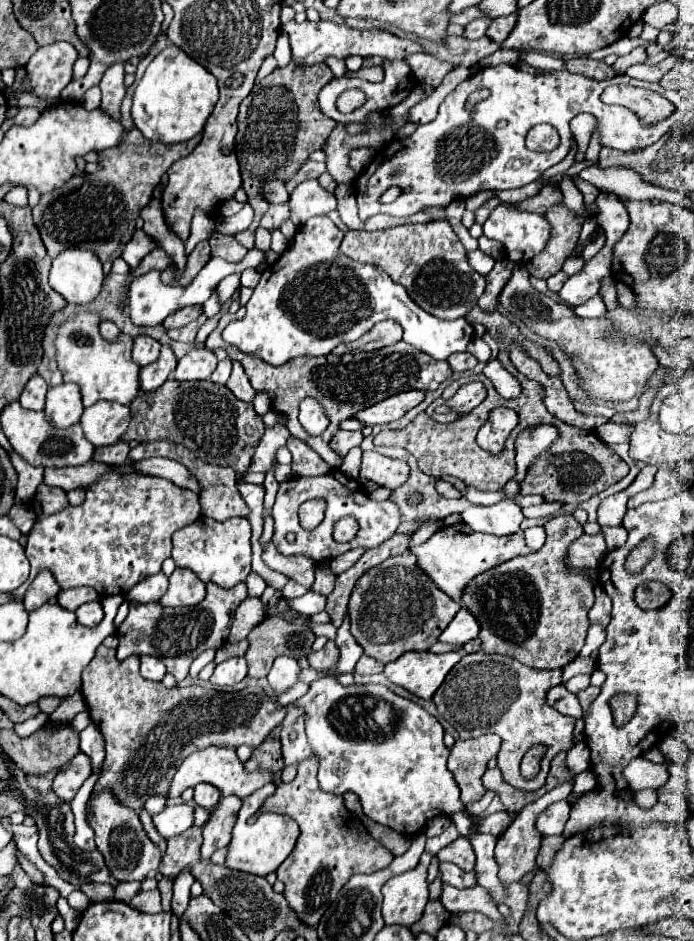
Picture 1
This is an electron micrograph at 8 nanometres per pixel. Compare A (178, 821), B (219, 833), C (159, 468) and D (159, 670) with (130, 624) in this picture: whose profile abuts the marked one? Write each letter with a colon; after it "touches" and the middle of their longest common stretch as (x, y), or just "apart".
A: apart
B: apart
C: apart
D: touches (157, 657)

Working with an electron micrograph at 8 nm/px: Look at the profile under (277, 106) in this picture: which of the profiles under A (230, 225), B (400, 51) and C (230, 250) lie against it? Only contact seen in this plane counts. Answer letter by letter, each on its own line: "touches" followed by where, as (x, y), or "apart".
A: touches (251, 220)
B: touches (305, 65)
C: touches (241, 243)

